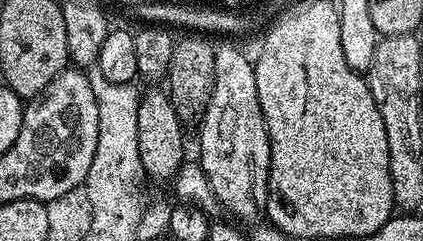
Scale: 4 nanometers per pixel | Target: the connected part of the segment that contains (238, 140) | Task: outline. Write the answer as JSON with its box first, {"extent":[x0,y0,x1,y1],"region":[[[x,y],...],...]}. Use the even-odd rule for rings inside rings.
{"extent":[198,40,270,224],"region":[[[224,40],[216,46],[216,55],[214,56],[214,88],[212,95],[208,101],[208,107],[199,119],[200,126],[200,158],[198,158],[199,166],[204,170],[204,175],[210,180],[210,188],[214,188],[214,196],[219,200],[221,207],[226,211],[230,210],[236,217],[242,218],[247,224],[257,221],[256,218],[267,209],[268,205],[268,182],[269,182],[269,166],[270,166],[270,144],[268,129],[265,126],[265,120],[262,116],[261,102],[258,100],[258,84],[256,83],[256,67],[251,57],[247,58],[242,51],[236,46],[231,46],[231,41]]]}

